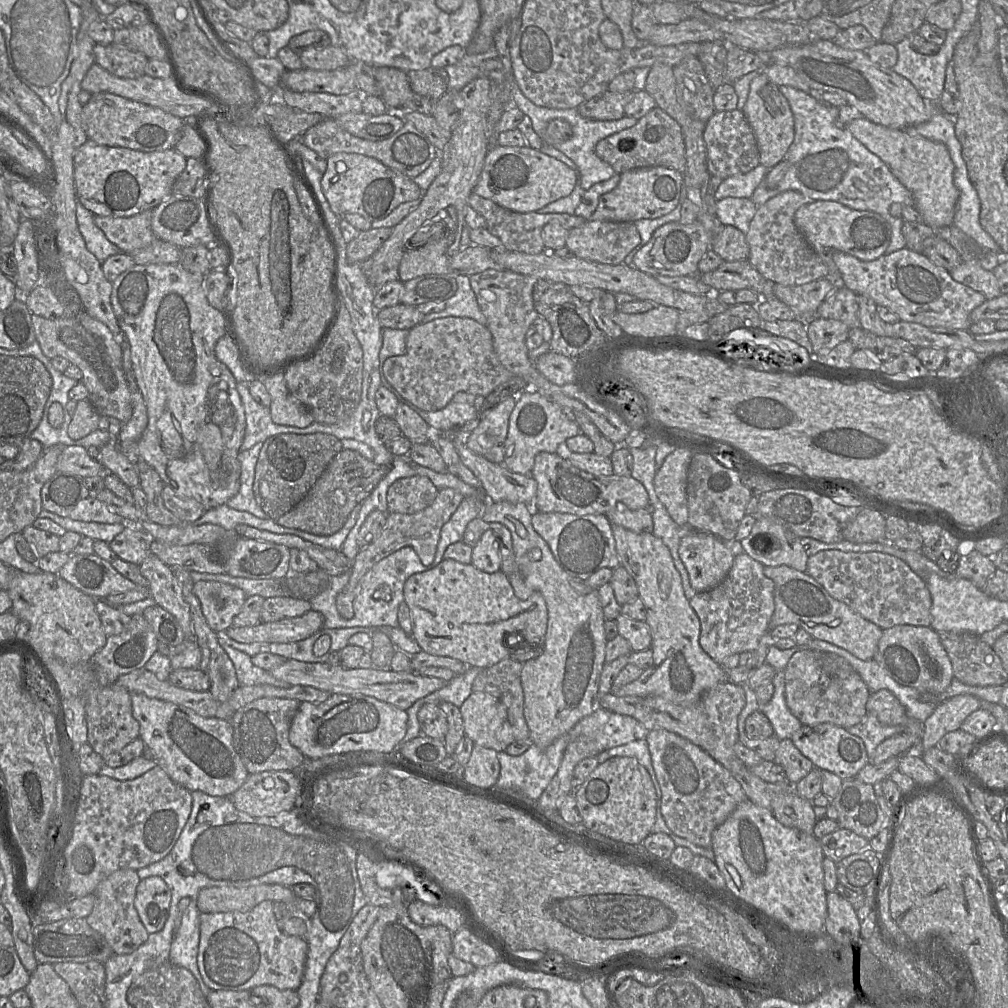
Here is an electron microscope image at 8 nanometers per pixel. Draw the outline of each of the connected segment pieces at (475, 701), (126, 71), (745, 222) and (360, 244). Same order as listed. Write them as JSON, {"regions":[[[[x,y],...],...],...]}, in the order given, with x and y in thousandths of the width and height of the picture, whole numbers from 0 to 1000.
{"regions":[[[[468,687],[456,701],[460,726],[470,738],[501,745],[511,735],[504,715],[503,703],[496,693],[487,688]]],[[[113,43],[105,46],[94,44],[92,52],[94,63],[116,76],[132,78],[144,73],[147,58],[140,52],[131,51]]],[[[720,195],[710,199],[710,214],[716,223],[728,224],[738,233],[742,230],[751,204],[743,196]]],[[[369,225],[357,229],[356,233],[343,243],[343,255],[347,261],[357,261],[368,255],[371,250],[386,236],[389,226]]]]}

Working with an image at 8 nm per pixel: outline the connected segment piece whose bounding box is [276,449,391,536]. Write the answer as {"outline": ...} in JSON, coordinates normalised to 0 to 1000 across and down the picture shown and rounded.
{"outline":[[[339,445],[325,460],[304,492],[288,507],[274,515],[275,520],[312,531],[325,532],[335,528],[351,503],[368,491],[386,469],[388,460],[374,461],[351,446]]]}

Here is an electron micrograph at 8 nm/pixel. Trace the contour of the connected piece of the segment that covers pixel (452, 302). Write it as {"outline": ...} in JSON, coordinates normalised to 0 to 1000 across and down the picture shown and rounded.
{"outline":[[[453,272],[451,277],[453,289],[447,296],[441,299],[441,307],[421,313],[420,319],[449,313],[467,315],[477,322],[482,322],[482,315],[474,304],[472,294],[466,283],[465,274]]]}

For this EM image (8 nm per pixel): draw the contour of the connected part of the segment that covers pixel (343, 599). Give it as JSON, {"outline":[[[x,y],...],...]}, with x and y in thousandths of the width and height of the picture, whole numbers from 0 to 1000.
{"outline":[[[439,484],[435,486],[429,500],[414,509],[400,510],[386,508],[384,518],[376,533],[368,541],[358,545],[349,557],[347,574],[333,592],[333,602],[336,609],[342,614],[347,614],[351,611],[350,597],[352,583],[356,576],[370,561],[394,546],[400,543],[409,543],[415,550],[418,558],[421,561],[427,561],[432,555],[438,523],[445,517],[460,494],[451,485]]]}

